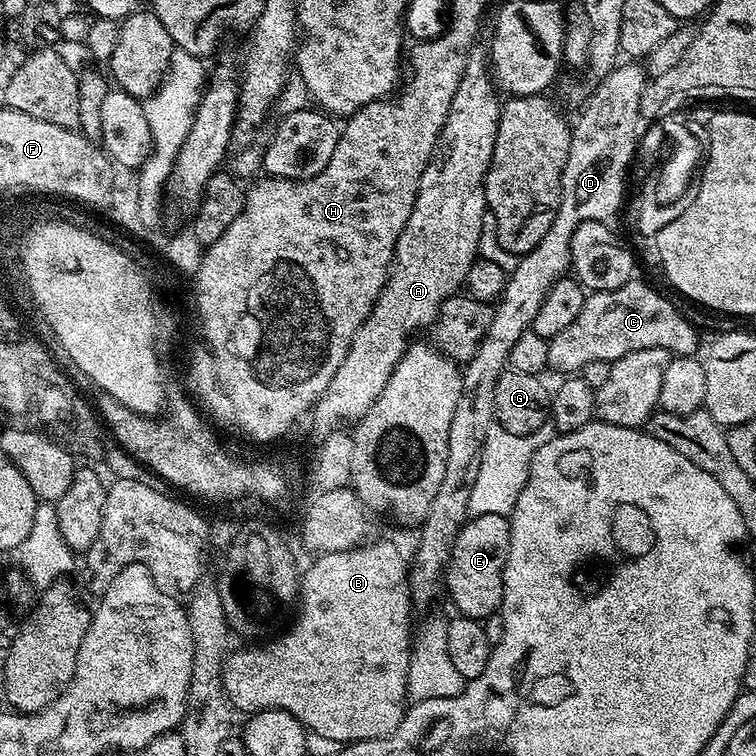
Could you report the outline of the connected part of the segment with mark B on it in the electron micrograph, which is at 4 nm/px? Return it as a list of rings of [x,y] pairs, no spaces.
[[[380,540],[377,544],[365,542],[359,548],[342,550],[341,552],[326,552],[315,557],[316,560],[308,569],[303,569],[300,576],[298,589],[298,605],[296,621],[292,624],[289,632],[281,634],[277,640],[269,644],[260,644],[257,648],[240,648],[231,653],[224,662],[224,689],[233,709],[244,711],[244,714],[264,712],[267,708],[286,710],[302,722],[305,729],[313,737],[321,736],[324,740],[340,740],[336,742],[351,742],[365,740],[366,738],[382,738],[388,736],[396,729],[398,722],[402,722],[408,700],[408,661],[412,658],[412,642],[414,639],[414,620],[412,624],[412,612],[414,605],[410,586],[408,585],[408,569],[410,567],[406,556],[403,556],[388,540]]]

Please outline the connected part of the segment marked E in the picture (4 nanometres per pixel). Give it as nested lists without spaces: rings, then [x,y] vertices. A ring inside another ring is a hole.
[[[482,514],[472,516],[465,520],[458,538],[454,538],[452,553],[448,559],[446,569],[446,596],[452,599],[455,611],[462,616],[469,616],[472,620],[483,622],[490,614],[500,610],[502,602],[502,586],[504,585],[504,567],[508,557],[508,547],[510,546],[510,530],[512,529],[508,516],[498,514]]]

